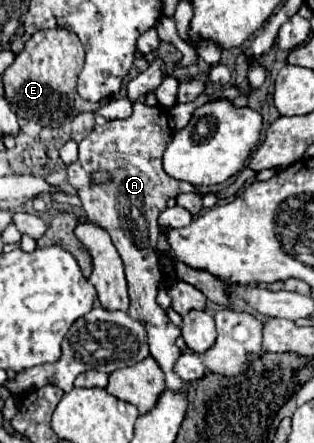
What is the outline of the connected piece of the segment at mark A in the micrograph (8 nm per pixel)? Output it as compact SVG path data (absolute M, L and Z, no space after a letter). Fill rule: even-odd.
M140 102L134 104L134 112L126 120L110 120L104 126L94 126L94 130L78 142L78 160L70 164L68 182L76 190L86 216L108 230L126 270L130 308L128 314L132 320L138 320L146 326L148 346L154 360L166 374L166 386L170 390L182 388L184 382L172 372L172 364L180 350L176 346L176 338L180 336L180 328L166 320L164 310L156 304L156 296L160 292L160 268L156 258L156 240L160 236L156 216L166 208L168 198L176 198L182 192L194 192L202 198L206 192L200 188L170 178L162 168L162 154L172 140L172 130L168 126L168 116L162 106L144 106ZM108 172L110 180L102 184L92 184L92 174Z

